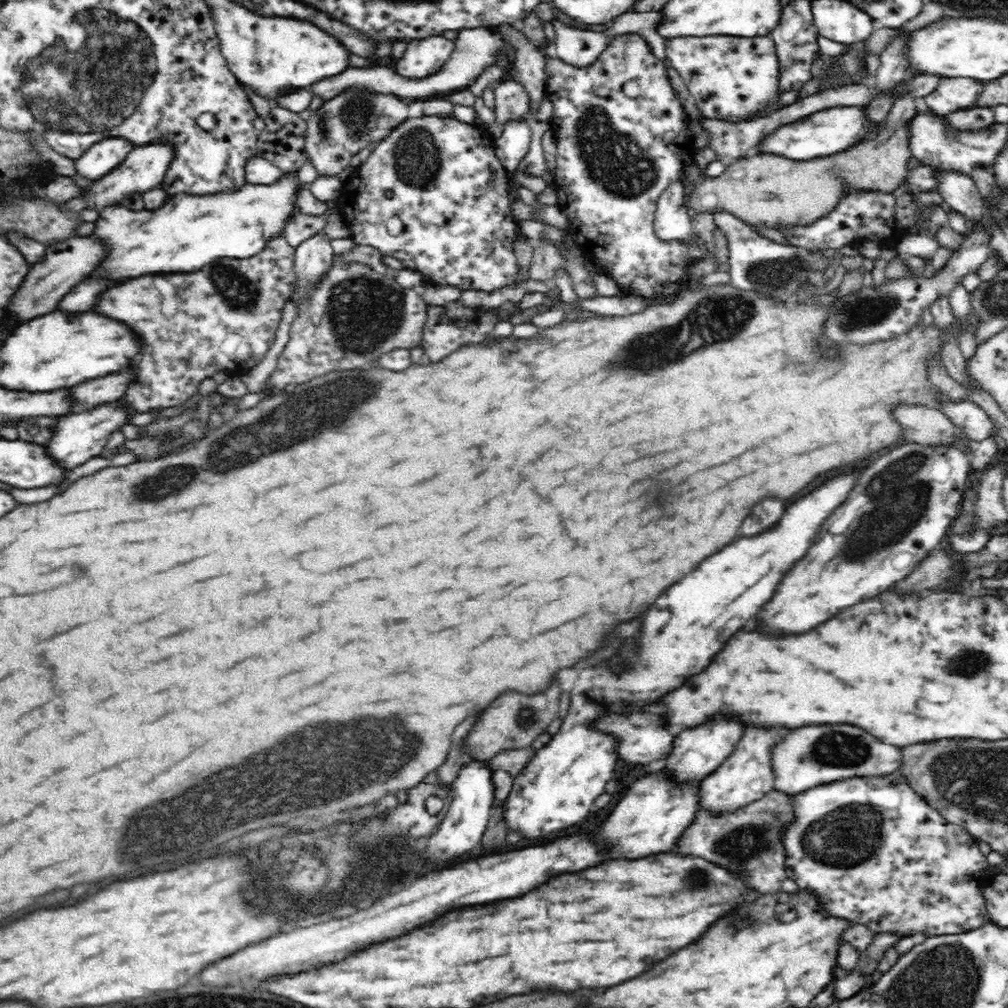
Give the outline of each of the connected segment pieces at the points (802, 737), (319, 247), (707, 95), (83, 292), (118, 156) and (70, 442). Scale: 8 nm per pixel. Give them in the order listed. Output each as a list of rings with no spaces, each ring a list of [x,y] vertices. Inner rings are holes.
[[[854,724],[802,725],[786,730],[770,746],[773,790],[786,795],[854,776],[890,774],[900,764],[900,750]]]
[[[322,229],[319,232],[316,232],[316,234],[312,234],[310,238],[304,238],[304,240],[296,246],[295,264],[299,275],[298,282],[296,282],[296,288],[298,288],[298,284],[301,284],[301,288],[305,288],[305,284],[310,279],[322,276],[322,273],[326,272],[326,269],[332,266],[333,262],[331,256],[333,255],[333,251],[330,241],[328,234]]]
[[[704,36],[702,38],[665,41],[665,55],[679,72],[690,93],[696,98],[697,108],[707,119],[732,121],[750,118],[770,104],[779,94],[775,90],[778,70],[774,43],[769,36]]]
[[[80,282],[70,290],[70,294],[64,294],[62,298],[58,299],[55,310],[66,316],[86,312],[86,310],[90,310],[94,296],[106,286],[108,284],[104,284],[104,282]]]
[[[118,137],[94,142],[80,158],[73,159],[75,174],[84,178],[100,178],[116,168],[132,152],[133,146]]]
[[[115,403],[104,404],[96,410],[88,410],[81,412],[70,412],[62,413],[59,415],[54,415],[51,417],[51,425],[47,429],[47,437],[41,442],[41,447],[43,448],[43,453],[51,460],[51,464],[58,470],[64,472],[72,470],[84,462],[88,462],[90,458],[98,456],[110,436],[110,432],[114,430],[120,430],[123,424],[128,424],[129,413],[124,412],[120,407]]]

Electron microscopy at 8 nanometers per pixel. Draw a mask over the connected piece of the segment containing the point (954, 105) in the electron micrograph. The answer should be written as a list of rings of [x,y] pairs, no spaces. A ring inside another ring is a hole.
[[[942,77],[934,92],[921,99],[923,108],[932,115],[945,114],[978,107],[984,82],[970,77]]]

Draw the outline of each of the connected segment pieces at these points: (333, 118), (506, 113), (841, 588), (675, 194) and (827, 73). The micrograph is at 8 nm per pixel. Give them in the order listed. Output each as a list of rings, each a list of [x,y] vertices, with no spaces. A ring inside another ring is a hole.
[[[348,89],[334,98],[324,100],[323,104],[314,114],[313,119],[308,119],[308,134],[306,134],[306,149],[310,155],[311,165],[318,171],[322,178],[336,178],[346,168],[355,152],[364,146],[372,147],[383,139],[402,119],[405,119],[408,105],[396,100],[396,96],[372,94],[361,90]]]
[[[515,78],[500,80],[498,86],[493,88],[494,112],[496,122],[527,116],[527,96],[522,85]]]
[[[955,424],[955,433],[951,436],[950,440],[945,443],[940,441],[939,443],[922,443],[920,442],[902,442],[902,444],[896,444],[894,448],[882,452],[878,458],[874,458],[874,462],[868,466],[866,474],[862,476],[862,480],[858,482],[858,488],[850,494],[850,500],[838,508],[838,512],[834,512],[832,516],[825,522],[825,526],[818,532],[818,538],[814,540],[816,544],[810,548],[810,552],[792,568],[792,571],[785,576],[785,579],[781,582],[781,586],[774,594],[774,600],[768,604],[766,608],[766,614],[764,614],[764,620],[770,622],[770,624],[776,624],[778,630],[786,630],[786,632],[804,632],[824,620],[828,620],[830,616],[834,616],[836,612],[840,612],[843,608],[852,606],[853,604],[867,601],[870,597],[876,596],[881,592],[884,592],[887,588],[894,586],[898,580],[906,579],[918,565],[922,563],[922,560],[928,558],[936,546],[942,542],[946,534],[946,530],[949,524],[953,521],[954,516],[959,513],[963,492],[966,490],[966,478],[968,474],[973,471],[973,447],[974,440],[968,435],[966,427],[962,424]]]
[[[681,181],[671,184],[658,197],[653,214],[654,234],[664,242],[677,240],[687,246],[700,246],[702,243],[692,219],[681,204],[683,188]]]
[[[868,40],[849,42],[844,50],[827,56],[820,51],[810,59],[809,78],[814,80],[814,94],[822,95],[830,90],[849,87],[852,84],[862,84],[868,72],[868,62],[876,56],[870,52]]]

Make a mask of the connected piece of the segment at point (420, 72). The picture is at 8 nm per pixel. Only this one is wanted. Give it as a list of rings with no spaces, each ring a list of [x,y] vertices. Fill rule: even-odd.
[[[443,35],[414,40],[407,44],[402,58],[393,65],[404,76],[420,78],[440,70],[454,49],[455,40]]]

